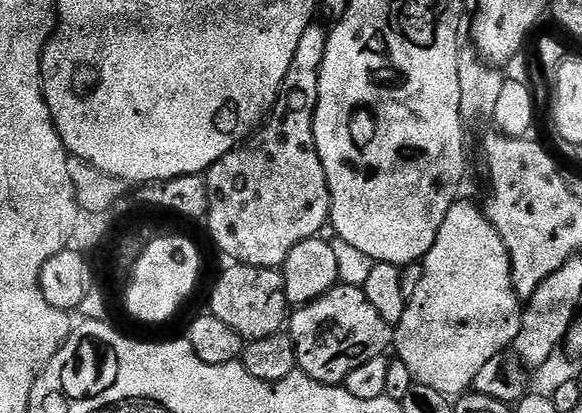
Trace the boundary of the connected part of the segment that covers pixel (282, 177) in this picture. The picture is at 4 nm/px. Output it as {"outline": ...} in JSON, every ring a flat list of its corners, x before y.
{"outline":[[311,24,304,32,304,36,300,36,300,44,296,44,296,56,292,60,292,68,288,68,288,76,282,85,282,92,278,95,277,100,274,101,274,108,265,119,261,129,253,136,247,138,237,148,229,150,223,158,216,160,216,164,212,164,204,175,206,191,208,192,204,223,206,222,207,228,210,229,210,238,230,257,230,260,244,266,259,266,269,270,282,267,288,260,288,252,292,252,292,248,296,248,296,244,300,244,309,238,319,237,323,233,322,229,327,229,330,221,330,193,328,192,326,177,324,176,324,164,316,152,316,144,314,143,314,113,316,112,318,93,320,92,320,68,324,64,326,36,328,33,327,27,324,28,318,25]]}

